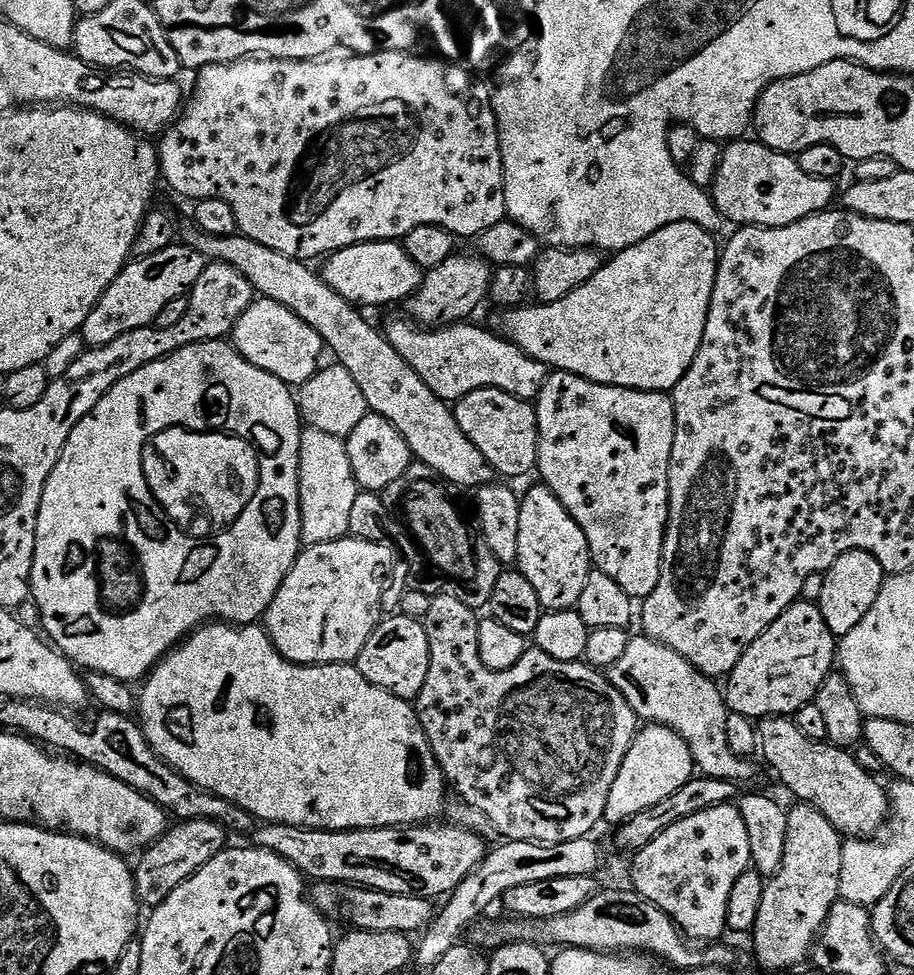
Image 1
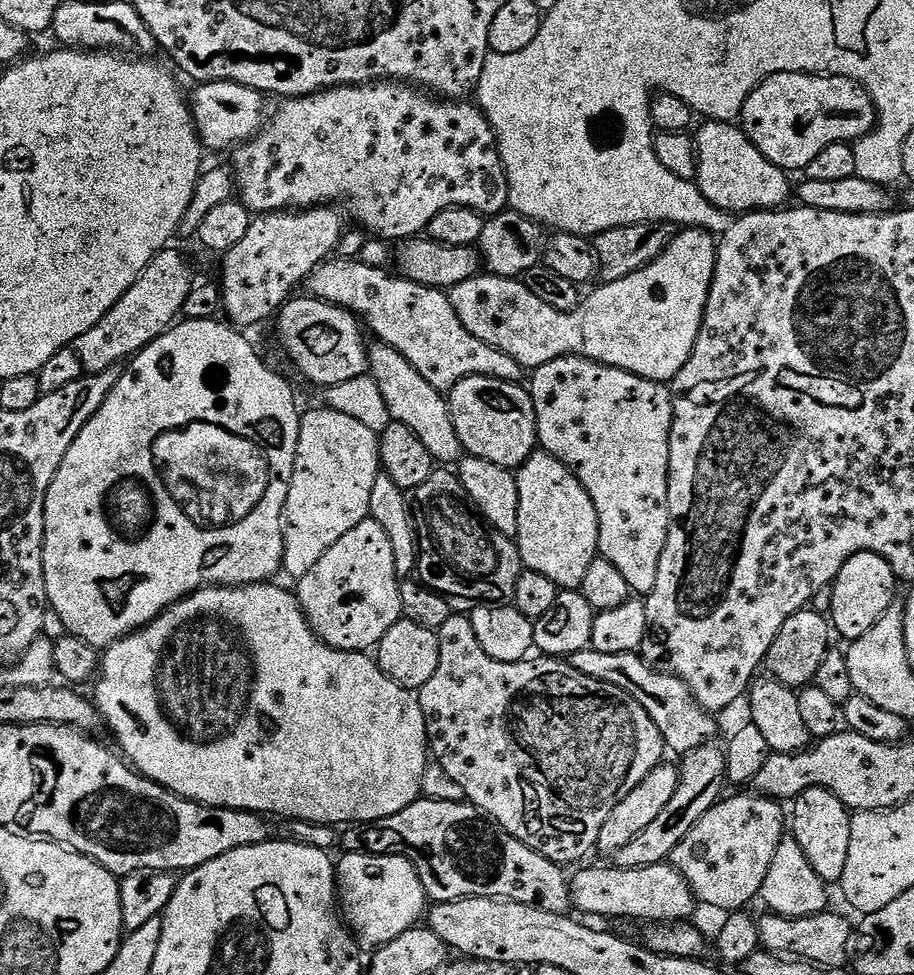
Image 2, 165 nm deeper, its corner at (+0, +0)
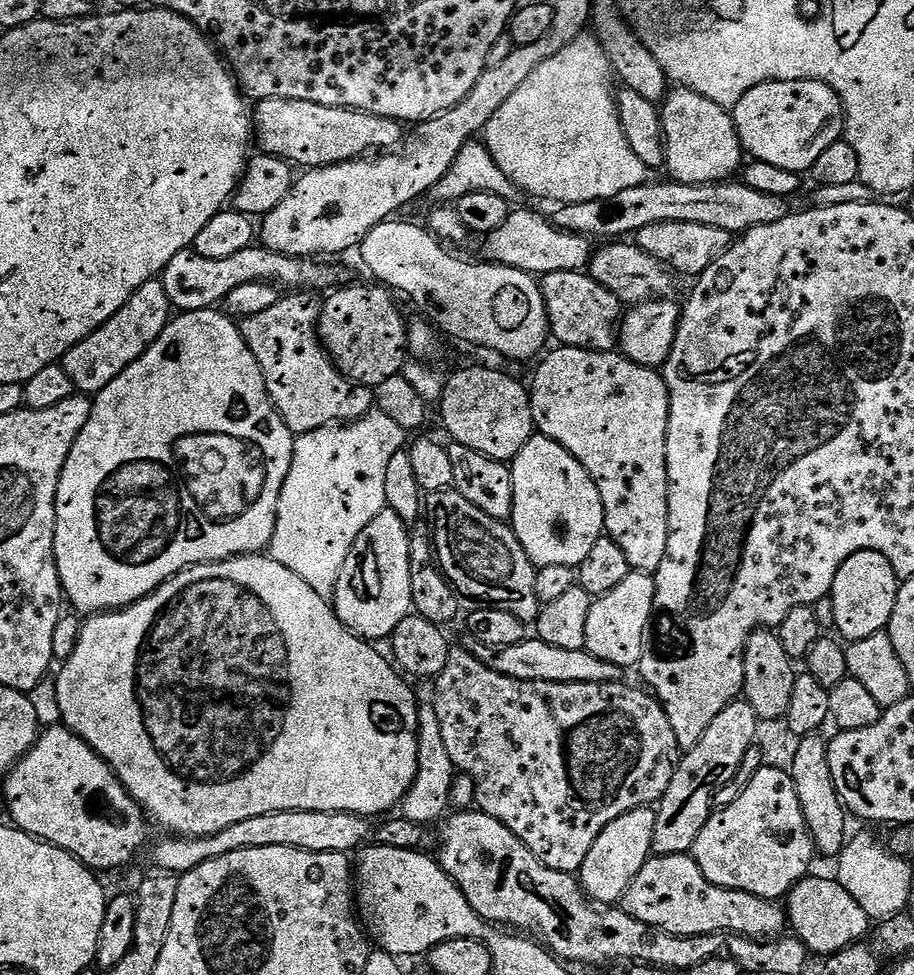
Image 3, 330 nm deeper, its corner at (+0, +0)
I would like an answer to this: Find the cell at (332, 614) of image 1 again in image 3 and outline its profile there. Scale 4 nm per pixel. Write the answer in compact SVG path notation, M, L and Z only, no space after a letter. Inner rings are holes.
M390 507L383 508L358 534L354 546L350 546L350 554L338 574L336 589L331 594L330 603L336 609L336 616L340 619L355 636L361 636L362 639L369 642L380 642L376 640L387 641L392 632L398 626L398 622L405 620L413 611L410 588L410 528L405 524L398 514Z

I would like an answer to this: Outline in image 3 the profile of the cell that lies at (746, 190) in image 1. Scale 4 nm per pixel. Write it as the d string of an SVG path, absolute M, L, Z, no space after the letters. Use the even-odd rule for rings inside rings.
M676 86L664 97L660 117L664 130L666 172L672 175L669 177L675 183L719 184L731 181L735 177L732 175L741 171L746 153L729 109L710 102L710 98L694 90Z

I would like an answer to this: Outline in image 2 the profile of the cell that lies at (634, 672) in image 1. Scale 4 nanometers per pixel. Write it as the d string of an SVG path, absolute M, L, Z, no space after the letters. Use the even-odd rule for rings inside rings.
M590 647L570 657L570 663L574 670L586 674L586 678L598 678L610 686L626 690L626 694L637 700L642 710L646 710L646 714L650 714L654 726L658 726L665 745L671 751L673 748L677 754L683 754L690 750L698 750L698 746L717 739L717 717L700 705L686 686L686 682L665 672L657 672L643 655L636 652L602 654Z

